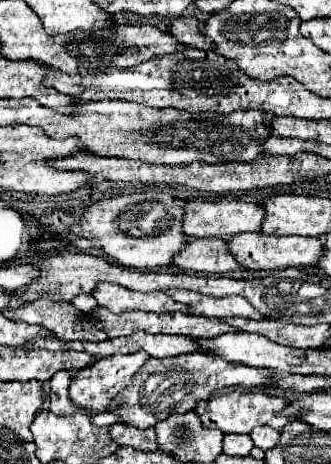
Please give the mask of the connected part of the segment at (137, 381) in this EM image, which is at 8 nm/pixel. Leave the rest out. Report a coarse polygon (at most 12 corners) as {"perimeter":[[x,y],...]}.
{"perimeter":[[204,353],[152,359],[106,411],[136,429],[274,371]]}

